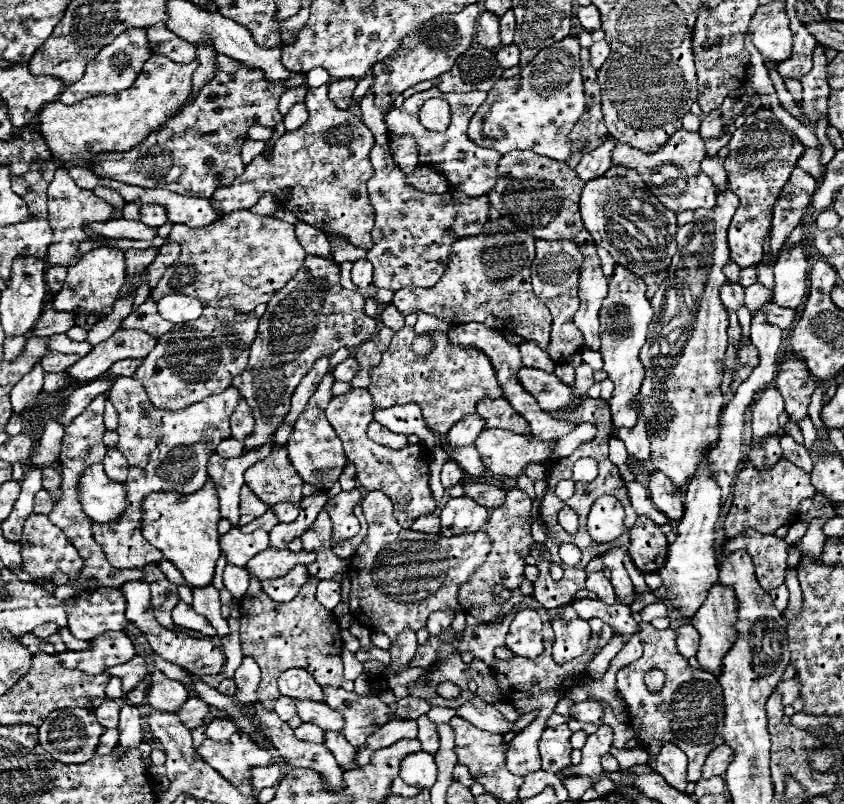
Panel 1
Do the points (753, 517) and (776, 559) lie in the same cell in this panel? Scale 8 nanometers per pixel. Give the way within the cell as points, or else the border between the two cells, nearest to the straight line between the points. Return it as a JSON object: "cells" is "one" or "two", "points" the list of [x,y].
{"cells":"two","points":[[724,538],[735,537],[736,535],[739,535],[741,532],[753,528],[756,529],[756,531],[761,531],[765,534],[775,534]]}

